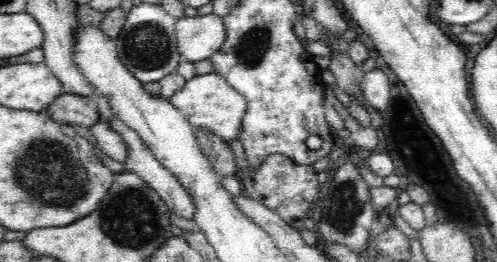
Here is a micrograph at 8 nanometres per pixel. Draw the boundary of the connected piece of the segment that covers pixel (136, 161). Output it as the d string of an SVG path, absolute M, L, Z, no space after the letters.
M117 116L111 117L111 121L107 123L111 129L121 135L121 138L125 141L127 157L125 161L126 171L135 173L141 180L145 181L158 195L160 199L165 201L170 212L176 214L179 217L185 217L187 219L195 219L197 213L197 204L193 204L193 197L189 196L189 192L181 186L179 180L169 172L169 170L163 168L159 161L155 159L153 149L149 148L145 141L141 140L141 137L137 132L132 131L131 128L127 128L121 120L117 119Z

